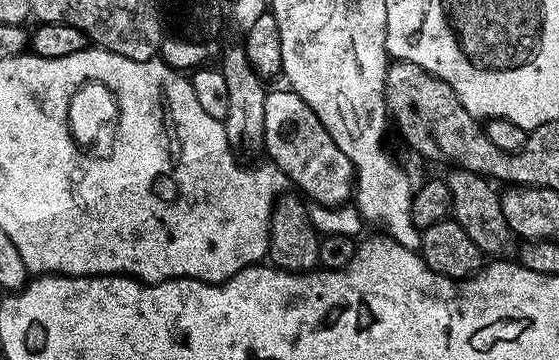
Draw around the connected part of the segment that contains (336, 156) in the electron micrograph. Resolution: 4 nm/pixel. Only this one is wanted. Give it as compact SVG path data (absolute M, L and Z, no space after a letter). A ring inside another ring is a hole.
M284 88L266 92L265 110L263 111L263 127L265 128L264 152L269 153L268 160L280 167L286 178L293 181L310 197L310 202L326 207L341 207L345 200L352 198L355 193L353 179L353 164L339 147L327 135L323 123L303 103L293 95L290 96Z

